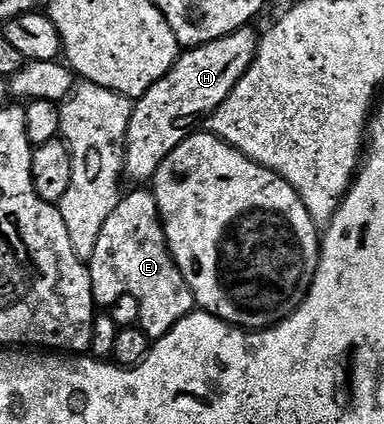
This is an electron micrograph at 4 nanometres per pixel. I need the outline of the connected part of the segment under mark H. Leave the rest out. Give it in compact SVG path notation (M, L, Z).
M253 28L236 30L234 34L223 36L206 46L194 46L186 49L180 55L167 76L159 80L141 98L136 99L133 115L129 121L129 131L125 137L125 174L133 177L137 184L145 184L157 173L159 164L169 155L185 137L187 137L185 125L193 122L196 118L208 119L214 110L219 109L223 100L239 84L239 80L251 68L251 64L257 59L257 47L259 45L259 34Z

